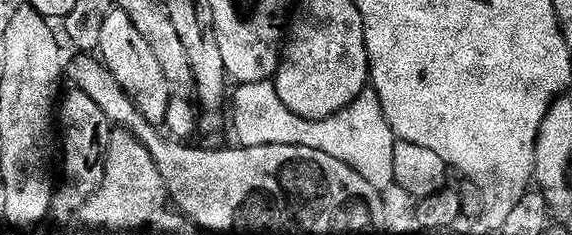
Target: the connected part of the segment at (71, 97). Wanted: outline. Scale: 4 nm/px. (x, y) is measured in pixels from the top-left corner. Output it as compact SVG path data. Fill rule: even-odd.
M71 88L69 92L63 96L58 111L60 145L64 147L64 177L62 185L60 183L55 190L52 203L51 214L55 218L75 216L76 211L101 187L112 132L109 120L92 98L76 88Z

